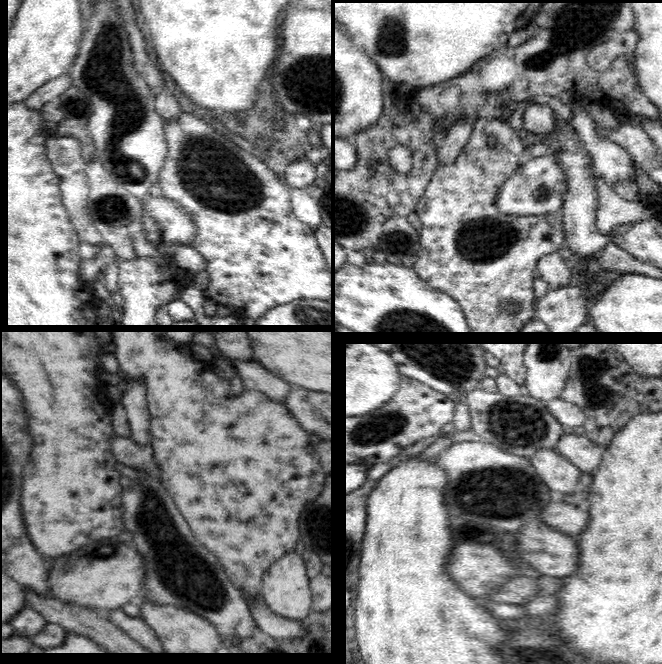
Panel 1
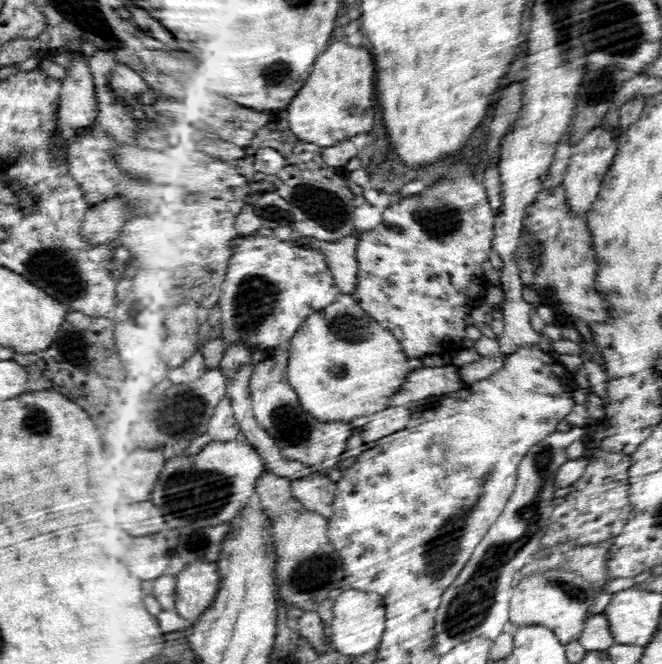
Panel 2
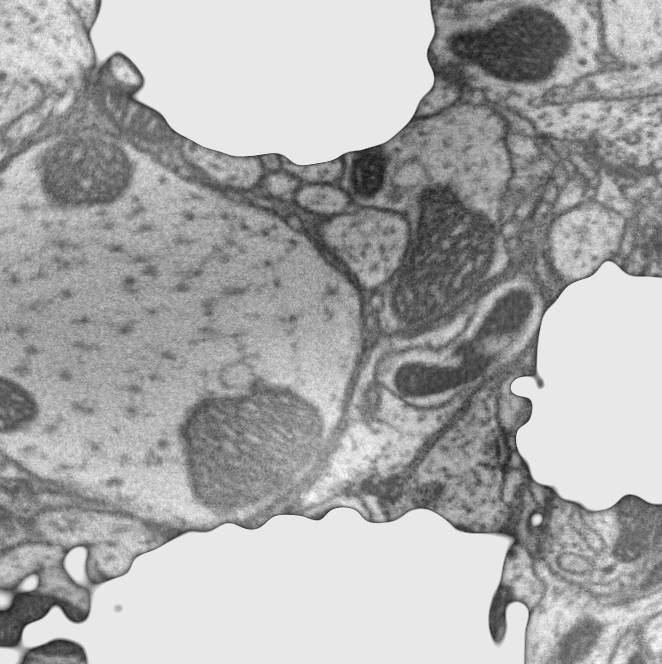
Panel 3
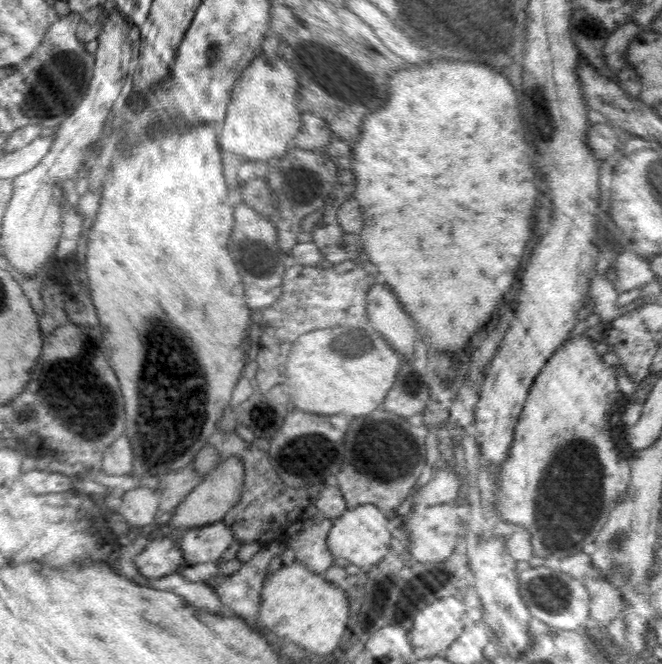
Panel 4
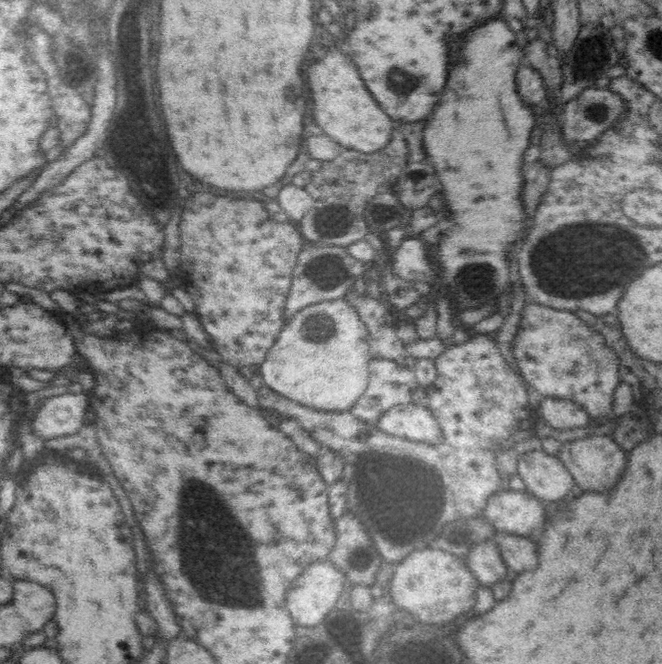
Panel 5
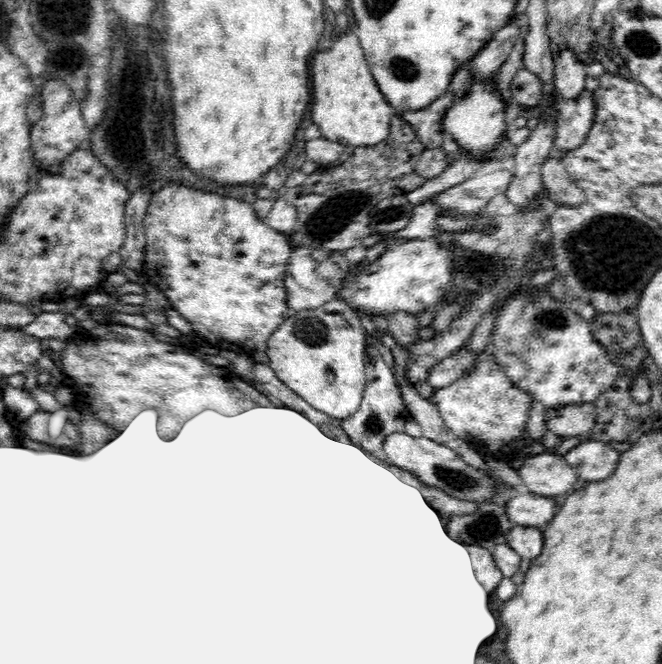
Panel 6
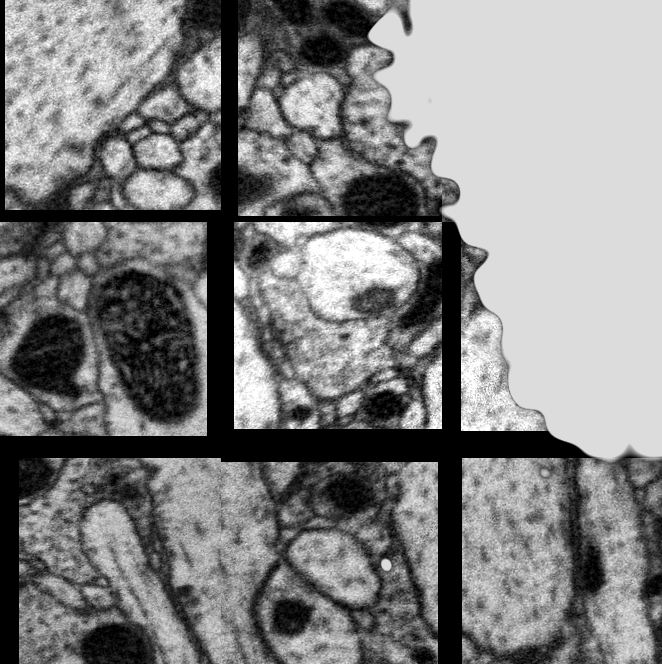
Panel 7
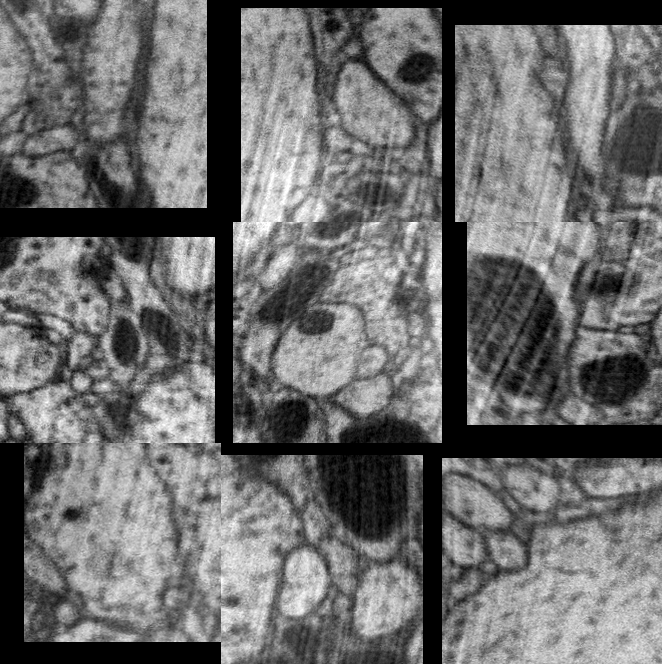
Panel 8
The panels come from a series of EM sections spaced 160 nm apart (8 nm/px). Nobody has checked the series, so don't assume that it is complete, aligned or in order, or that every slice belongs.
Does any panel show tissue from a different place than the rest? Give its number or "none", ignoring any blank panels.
3

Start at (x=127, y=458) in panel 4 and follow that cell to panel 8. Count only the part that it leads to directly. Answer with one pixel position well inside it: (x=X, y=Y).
(x=576, y=411)

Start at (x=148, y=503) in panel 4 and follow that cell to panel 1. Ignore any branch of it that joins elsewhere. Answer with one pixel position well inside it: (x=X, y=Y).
(x=560, y=475)

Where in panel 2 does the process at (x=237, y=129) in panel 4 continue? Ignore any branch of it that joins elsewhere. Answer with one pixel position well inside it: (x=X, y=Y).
(x=336, y=102)

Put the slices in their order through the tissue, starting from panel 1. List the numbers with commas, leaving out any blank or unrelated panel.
1, 2, 6, 5, 8, 7, 4

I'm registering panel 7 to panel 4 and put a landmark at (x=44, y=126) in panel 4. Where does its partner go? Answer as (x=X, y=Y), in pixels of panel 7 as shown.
(x=108, y=627)

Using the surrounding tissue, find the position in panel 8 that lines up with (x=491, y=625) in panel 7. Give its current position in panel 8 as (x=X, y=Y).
(x=273, y=37)

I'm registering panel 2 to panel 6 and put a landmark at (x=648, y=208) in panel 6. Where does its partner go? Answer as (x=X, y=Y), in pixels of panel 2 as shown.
(x=14, y=226)

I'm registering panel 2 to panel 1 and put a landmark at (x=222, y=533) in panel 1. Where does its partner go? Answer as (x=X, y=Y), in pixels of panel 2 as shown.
(x=436, y=566)

